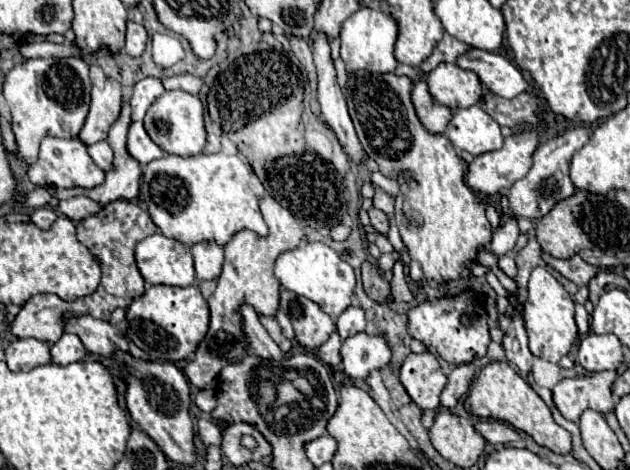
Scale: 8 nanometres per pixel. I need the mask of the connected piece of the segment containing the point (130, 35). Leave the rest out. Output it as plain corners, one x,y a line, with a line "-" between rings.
128,21
128,31
126,31
126,53
132,57
140,57
144,47
146,47
148,35
146,29
134,21

